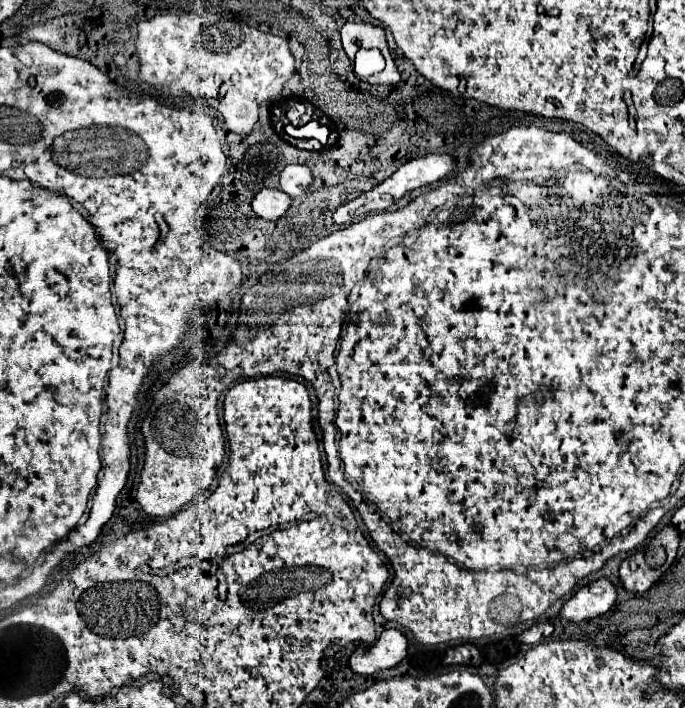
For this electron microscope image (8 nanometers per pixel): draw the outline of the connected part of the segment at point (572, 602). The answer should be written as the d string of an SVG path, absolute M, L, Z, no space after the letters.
M601 578L590 586L580 588L570 600L566 600L566 604L560 610L560 616L568 622L578 624L582 620L608 612L614 600L616 600L616 588L607 579Z

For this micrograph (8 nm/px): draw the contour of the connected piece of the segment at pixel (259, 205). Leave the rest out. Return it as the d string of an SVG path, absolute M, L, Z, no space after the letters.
M262 190L252 200L252 210L264 220L280 220L292 206L292 198L280 190Z

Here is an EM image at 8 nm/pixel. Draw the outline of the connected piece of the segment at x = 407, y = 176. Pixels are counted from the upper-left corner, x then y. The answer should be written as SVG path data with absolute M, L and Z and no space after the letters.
M428 154L402 164L390 178L378 184L370 192L390 194L392 198L402 198L406 192L418 190L428 184L436 184L450 174L456 160L452 154Z

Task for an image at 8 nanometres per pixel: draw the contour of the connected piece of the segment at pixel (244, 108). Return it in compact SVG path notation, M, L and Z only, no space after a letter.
M162 11L158 12L152 20L138 22L136 28L138 28L136 54L138 54L138 60L140 60L140 68L144 68L144 70L140 70L144 82L150 84L150 86L154 86L154 88L158 88L158 90L162 90L162 92L168 92L168 94L172 94L172 96L190 94L193 99L204 98L204 100L208 100L208 104L210 104L216 112L220 112L220 114L224 116L226 128L228 128L230 132L234 132L234 134L248 136L248 134L252 132L252 128L254 128L254 124L256 124L256 118L258 118L258 106L260 106L260 102L264 102L266 98L272 98L272 96L280 94L282 88L284 88L284 84L292 78L292 72L294 72L294 56L292 56L290 46L288 46L288 42L286 42L284 38L274 36L274 34L266 34L266 32L260 32L260 30L256 30L256 28L250 28L250 26L244 24L244 22L236 22L232 16L210 14L210 12L202 12L202 14L198 14L198 12L182 12L182 14L175 14L173 12Z

